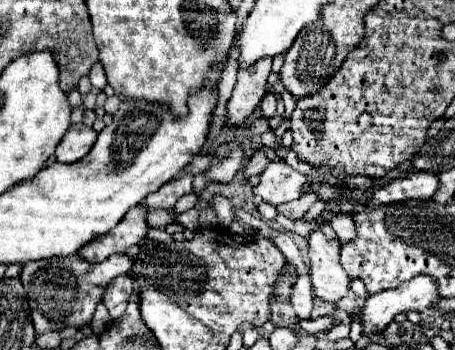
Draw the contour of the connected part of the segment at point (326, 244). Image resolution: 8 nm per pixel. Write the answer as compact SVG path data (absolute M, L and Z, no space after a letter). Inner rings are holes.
M315 229L309 237L309 275L313 291L319 299L337 303L349 291L349 275L339 263L341 243L329 239L321 229Z

